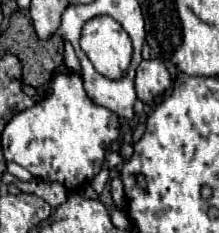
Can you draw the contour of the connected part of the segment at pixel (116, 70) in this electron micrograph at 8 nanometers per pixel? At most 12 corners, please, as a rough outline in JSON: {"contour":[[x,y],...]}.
{"contour":[[96,16],[84,30],[102,42],[102,74],[124,78],[132,40],[110,16]]}

